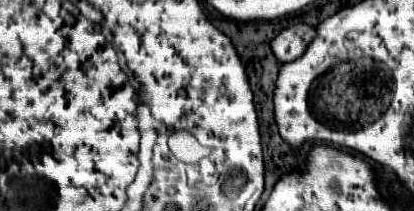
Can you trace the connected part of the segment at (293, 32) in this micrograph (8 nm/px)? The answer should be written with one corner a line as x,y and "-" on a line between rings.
300,23
284,29
272,41
272,51
280,63
288,63
288,61
294,61
296,57
302,57
314,37
316,37
316,29

